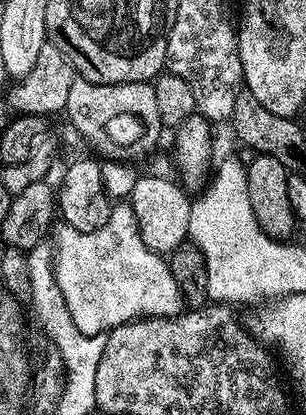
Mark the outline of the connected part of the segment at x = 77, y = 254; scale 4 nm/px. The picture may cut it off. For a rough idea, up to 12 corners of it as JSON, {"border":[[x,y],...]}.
{"border":[[123,201],[62,226],[51,269],[87,335],[173,317],[183,298]]}

